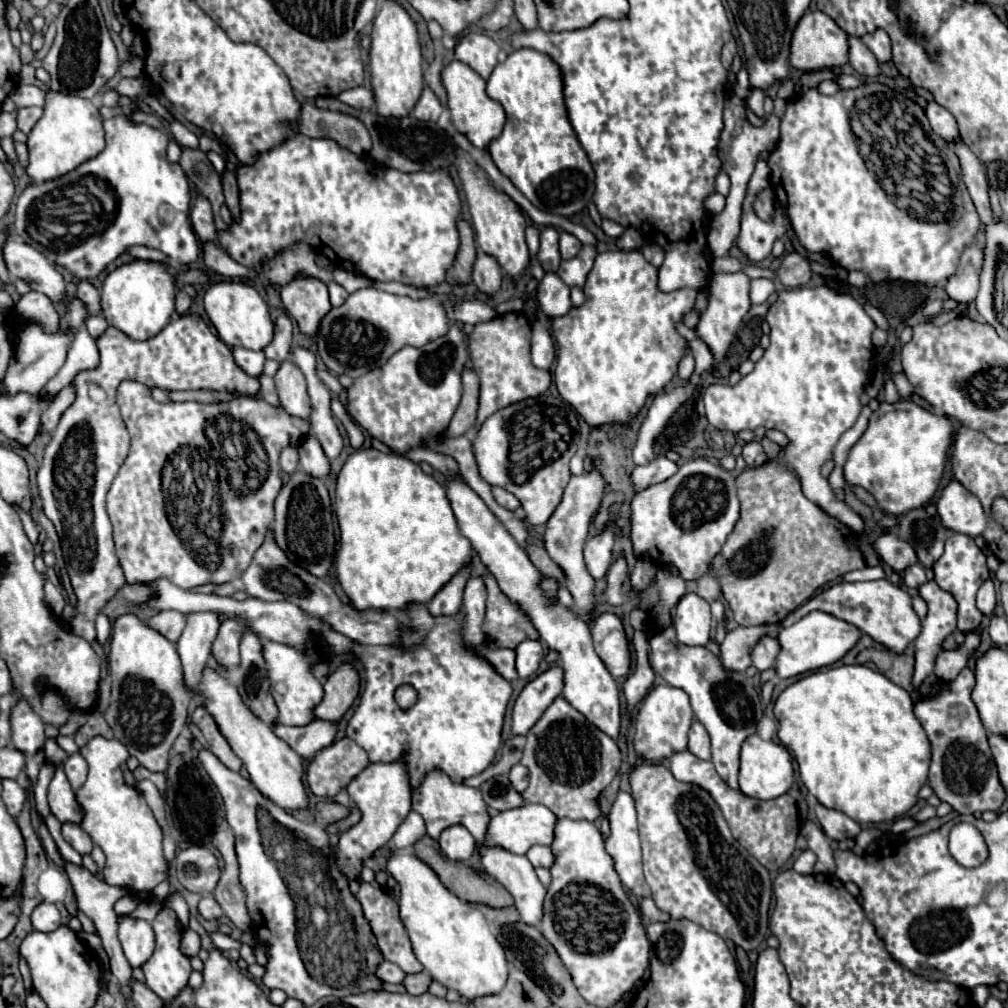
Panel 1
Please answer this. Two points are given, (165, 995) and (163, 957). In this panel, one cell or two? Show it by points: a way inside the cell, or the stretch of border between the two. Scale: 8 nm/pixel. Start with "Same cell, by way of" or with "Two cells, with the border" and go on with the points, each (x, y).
Same cell, by way of (170, 991), (160, 971)

